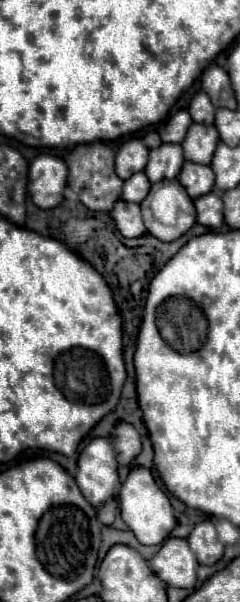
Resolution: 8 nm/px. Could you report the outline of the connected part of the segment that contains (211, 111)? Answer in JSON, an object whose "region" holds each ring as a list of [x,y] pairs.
{"region":[[[199,92],[193,96],[191,104],[189,104],[189,114],[193,118],[193,122],[199,124],[213,124],[215,120],[215,106],[211,104],[209,96],[205,92]]]}

